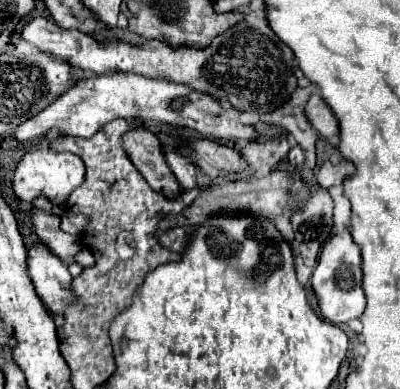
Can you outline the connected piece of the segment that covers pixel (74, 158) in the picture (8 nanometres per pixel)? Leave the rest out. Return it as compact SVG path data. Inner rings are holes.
M39 148L39 150L27 152L21 158L15 170L13 188L15 188L15 194L25 202L33 202L35 198L45 196L53 204L53 214L63 216L67 212L67 198L71 196L75 188L83 184L83 178L85 178L85 164L77 154L55 152L51 148Z

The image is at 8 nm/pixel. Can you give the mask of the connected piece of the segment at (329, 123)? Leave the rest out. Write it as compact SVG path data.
M313 92L311 100L307 102L307 116L311 120L311 124L327 138L339 138L339 120L335 116L335 112L325 104L325 100Z

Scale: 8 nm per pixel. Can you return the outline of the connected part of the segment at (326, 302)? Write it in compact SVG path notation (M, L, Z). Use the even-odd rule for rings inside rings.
M345 228L343 232L333 234L317 260L317 268L311 278L313 290L319 298L319 310L325 320L333 324L345 324L351 318L359 318L365 312L365 292L363 292L363 270L361 270L361 250L353 242L351 230Z

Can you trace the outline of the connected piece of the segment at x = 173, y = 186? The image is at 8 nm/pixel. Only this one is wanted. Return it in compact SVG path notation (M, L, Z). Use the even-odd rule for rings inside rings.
M143 126L131 130L131 134L127 134L127 154L131 154L131 162L135 162L137 170L155 192L171 200L181 194L179 182L165 160L163 144L153 132Z

